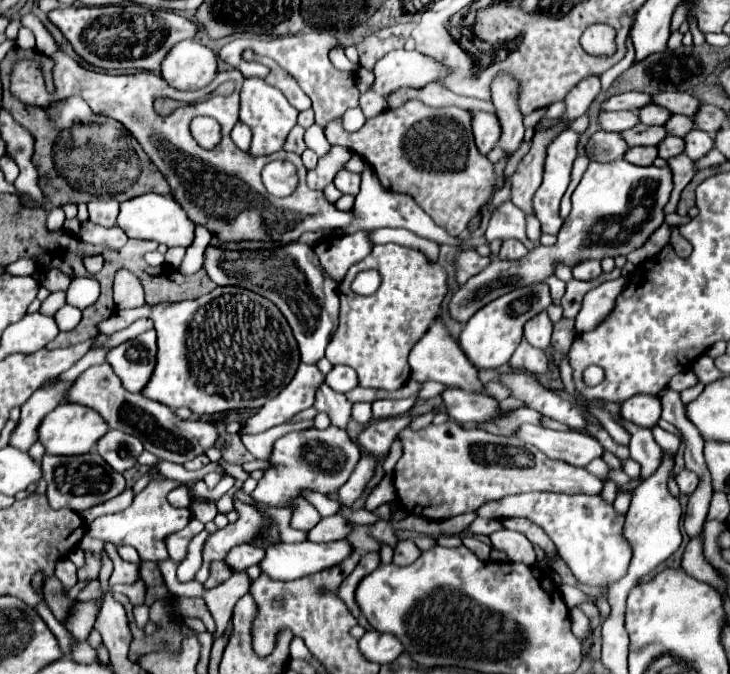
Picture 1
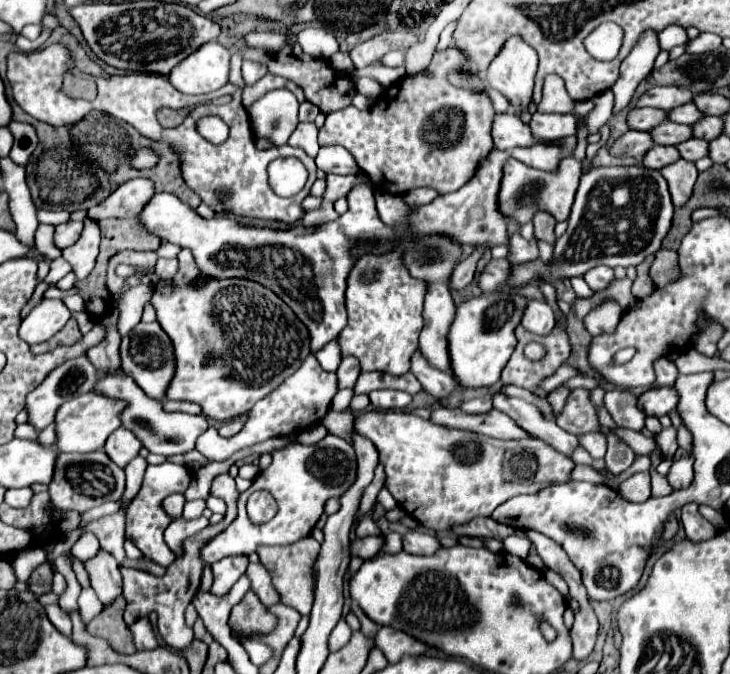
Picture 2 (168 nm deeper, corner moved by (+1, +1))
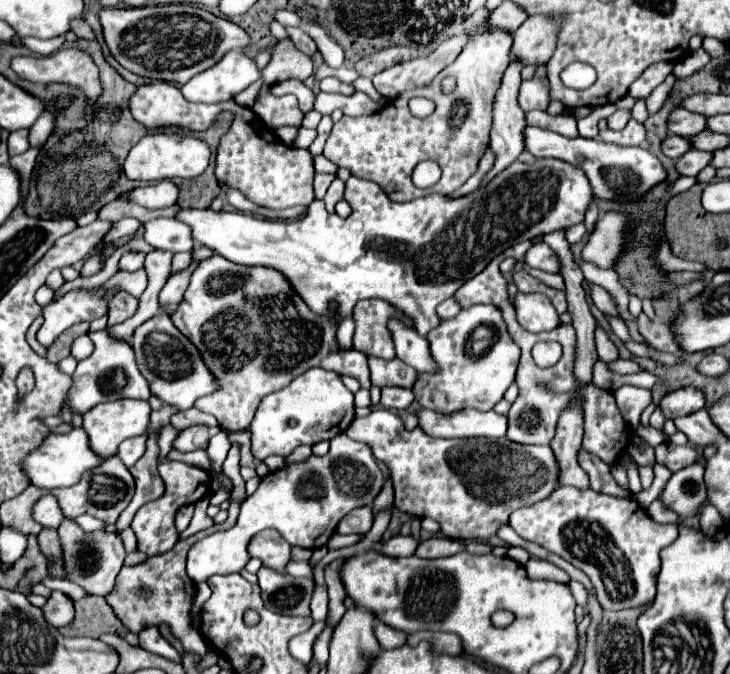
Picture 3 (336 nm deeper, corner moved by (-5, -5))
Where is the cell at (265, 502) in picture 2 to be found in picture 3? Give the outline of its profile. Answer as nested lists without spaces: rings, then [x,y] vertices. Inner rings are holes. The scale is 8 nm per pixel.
[[[263,530],[251,538],[251,544],[247,546],[249,556],[259,558],[265,566],[275,568],[279,572],[285,572],[285,564],[291,560],[291,546],[279,532],[275,530]]]

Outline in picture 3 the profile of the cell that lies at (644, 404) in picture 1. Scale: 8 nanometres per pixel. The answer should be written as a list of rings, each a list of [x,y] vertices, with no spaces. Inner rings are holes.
[[[685,386],[685,388],[679,388],[679,390],[673,390],[669,392],[659,408],[663,410],[665,418],[679,418],[679,416],[687,416],[691,412],[697,412],[697,410],[703,410],[705,408],[705,394],[695,388],[695,386]]]

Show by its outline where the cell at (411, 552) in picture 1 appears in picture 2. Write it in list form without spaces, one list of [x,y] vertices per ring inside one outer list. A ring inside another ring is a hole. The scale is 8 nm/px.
[[[409,530],[403,536],[403,550],[407,554],[417,554],[417,556],[431,556],[439,548],[439,540],[435,536],[429,536],[419,530]]]

